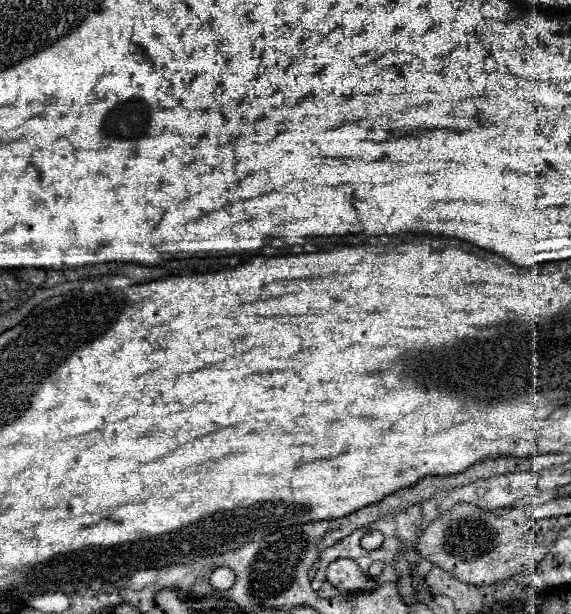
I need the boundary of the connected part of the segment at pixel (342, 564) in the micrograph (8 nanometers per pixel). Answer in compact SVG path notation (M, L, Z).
M337 558L329 564L327 572L327 582L333 584L335 588L343 590L343 592L357 592L357 590L371 590L377 586L375 580L367 580L367 576L361 572L361 568L357 564L353 564L353 560L347 558Z

